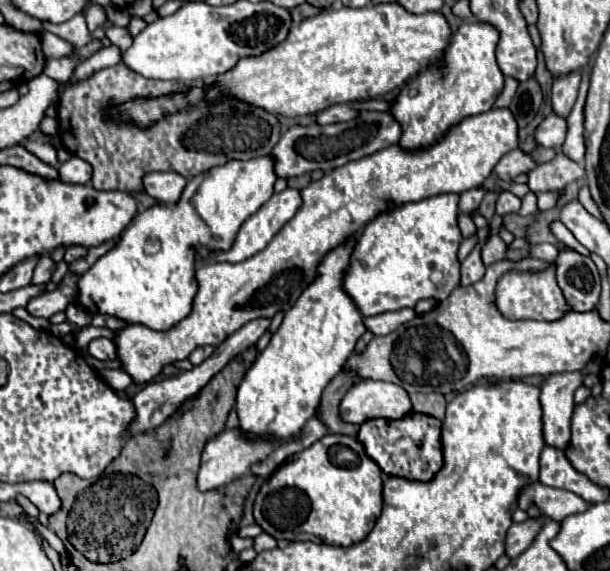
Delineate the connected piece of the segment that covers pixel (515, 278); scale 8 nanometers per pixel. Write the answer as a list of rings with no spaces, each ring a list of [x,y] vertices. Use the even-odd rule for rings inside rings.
[[[538,243],[528,247],[528,255],[532,259],[540,259],[548,263],[548,269],[544,271],[508,271],[498,279],[496,293],[494,293],[494,305],[502,313],[502,317],[510,321],[518,319],[536,319],[536,321],[558,321],[562,319],[572,307],[568,305],[562,289],[556,283],[556,259],[558,259],[558,249],[550,243]]]

